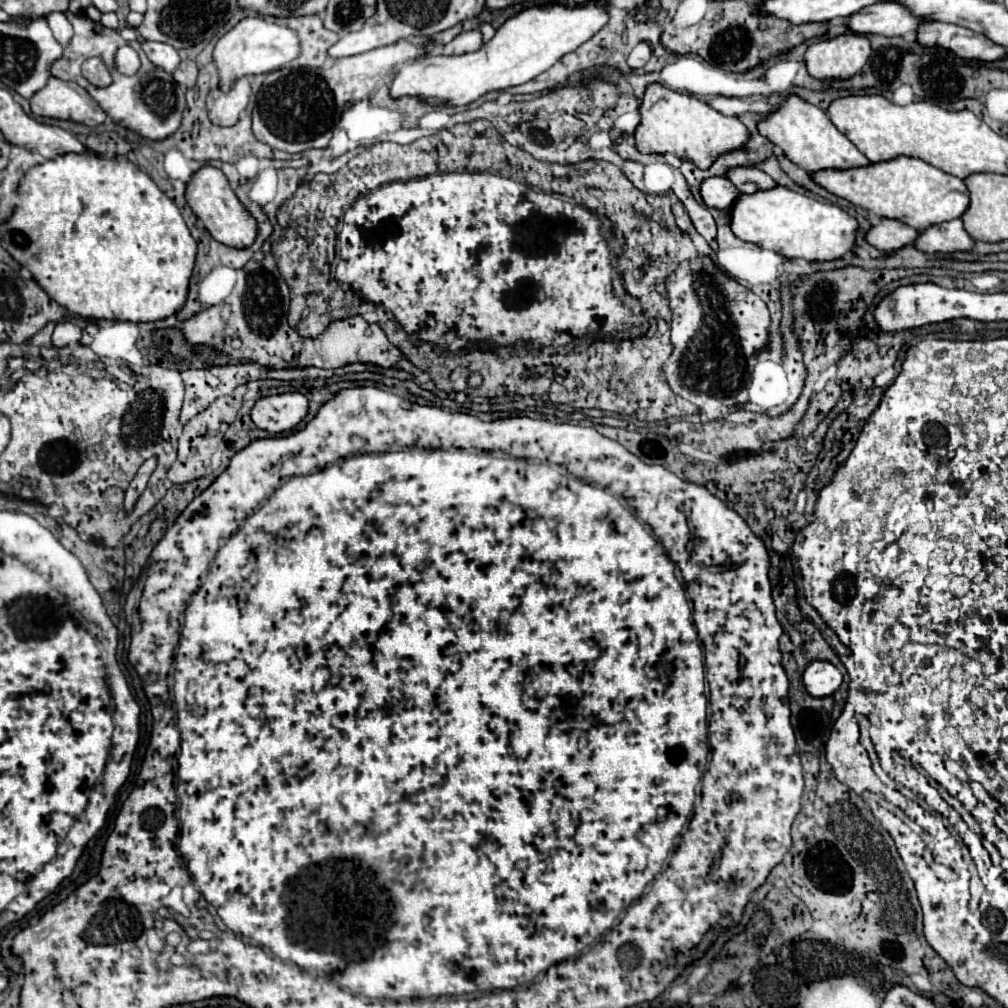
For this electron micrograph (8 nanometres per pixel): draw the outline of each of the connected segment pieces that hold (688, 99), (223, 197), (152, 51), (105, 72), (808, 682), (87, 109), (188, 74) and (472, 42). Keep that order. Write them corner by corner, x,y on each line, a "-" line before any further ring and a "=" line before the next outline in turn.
658,83
648,85
640,105
640,115
642,121
634,135
640,153
672,153
700,169
710,169
720,155
746,147
748,129
740,119
718,113
690,93
672,91
=
210,165
200,167
186,187
186,201
216,241
228,247
250,247
254,243
258,235
258,223
248,213
248,209
238,201
236,193
230,189
226,175
220,169
=
144,41
142,43
142,49
146,53
146,57
156,65
156,67
162,67
166,73
172,73
178,63
180,63
180,57
178,57
178,51
166,43
152,43
152,41
=
92,57
92,59
86,59
82,63
82,75
96,87
108,87
112,83
112,75
110,75
110,69
108,65
98,59
98,57
=
812,661
804,671
804,687
812,697
828,697
842,685
842,673
828,661
=
50,77
46,87
30,99
30,109
38,117
66,119
88,127
98,127
106,119
106,113
82,87
56,77
=
182,61
180,67
174,71
174,79
184,87
194,87
196,77
198,77
198,67
194,61
=
466,31
460,33
456,39
442,47
442,55
464,55
470,51
478,51
482,47
482,33
480,31

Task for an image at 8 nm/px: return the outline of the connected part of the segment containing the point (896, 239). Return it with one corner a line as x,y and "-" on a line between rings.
880,219
876,225
872,225
872,229
866,233
866,239
870,245
874,245
878,251
882,253
894,253
902,247
910,247
914,245
914,241
918,239
920,231
894,221
894,219

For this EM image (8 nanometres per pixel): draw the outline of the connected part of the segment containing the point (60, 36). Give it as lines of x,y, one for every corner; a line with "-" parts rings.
52,13
52,15
48,15
48,25
50,25
54,37
58,39
58,43
62,47
66,47
66,43
70,43
70,39
74,35
74,29
70,27
70,21
66,19
66,15
64,13

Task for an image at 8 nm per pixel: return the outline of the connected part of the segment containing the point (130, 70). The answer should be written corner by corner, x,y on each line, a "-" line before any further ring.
126,45
126,47
118,49
118,53
116,53
116,69
120,73
134,75
138,71
138,67
140,67
140,59
138,59
138,55
136,55
136,51
132,47

